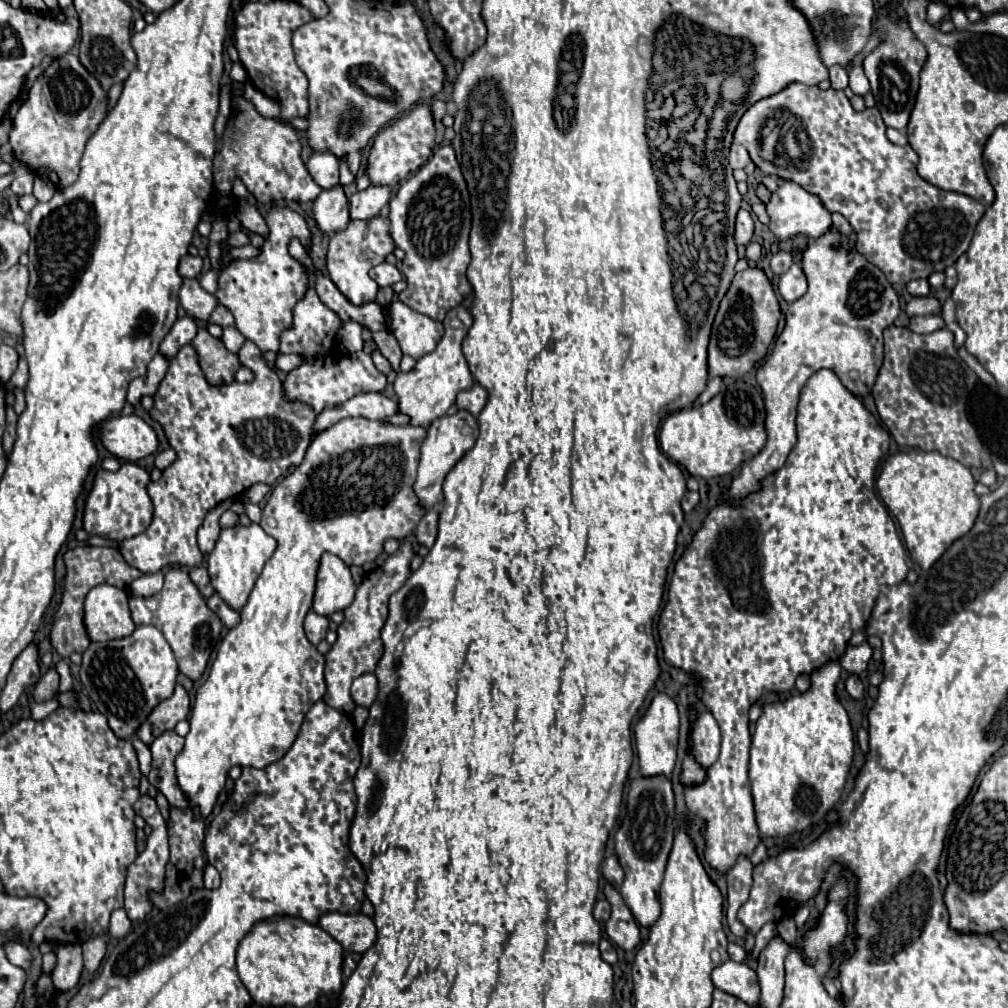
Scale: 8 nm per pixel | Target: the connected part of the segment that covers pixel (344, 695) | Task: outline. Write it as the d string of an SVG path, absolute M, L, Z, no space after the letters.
M401 542L395 554L387 556L387 560L369 572L363 582L357 586L355 600L349 608L343 610L345 618L337 628L337 642L331 646L331 650L325 654L325 686L327 692L323 700L331 704L331 708L351 714L355 710L355 702L351 700L349 688L351 682L367 672L373 672L377 668L377 662L383 656L383 642L381 642L381 628L387 620L389 614L389 596L397 592L405 580L411 576L411 558L413 558L413 544L411 542Z

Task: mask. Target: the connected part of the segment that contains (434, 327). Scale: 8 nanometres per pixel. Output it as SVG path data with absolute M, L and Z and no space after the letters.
M395 300L389 308L387 330L391 330L391 334L397 338L403 354L409 354L415 360L433 352L445 334L441 322L411 310L399 300Z

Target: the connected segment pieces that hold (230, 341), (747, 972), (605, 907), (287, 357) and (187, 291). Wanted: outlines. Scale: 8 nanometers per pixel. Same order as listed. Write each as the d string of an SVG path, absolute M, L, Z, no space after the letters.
M231 326L231 328L225 328L223 330L223 344L225 344L225 348L229 350L229 352L239 352L239 346L243 346L243 334L235 328L235 326Z
M727 960L711 972L711 982L715 988L743 1000L749 1006L759 1002L759 982L753 968L743 962Z
M606 899L598 900L594 906L593 915L599 922L606 922L610 918L611 907Z
M279 354L279 358L277 358L277 368L279 370L283 370L283 372L291 372L293 368L297 368L297 366L301 366L305 362L305 358L301 356L301 354Z
M183 280L181 292L179 292L179 304L187 312L187 316L207 320L213 308L217 306L217 298L205 292L199 280Z

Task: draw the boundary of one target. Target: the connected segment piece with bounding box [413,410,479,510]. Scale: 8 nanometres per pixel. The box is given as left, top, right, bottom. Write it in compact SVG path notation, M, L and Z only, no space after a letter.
M459 410L453 416L443 416L437 418L429 430L427 430L427 438L421 446L421 460L419 460L419 472L417 472L417 480L413 484L413 492L419 498L419 506L421 508L433 508L435 504L443 502L443 490L441 484L447 476L447 472L461 460L463 452L471 450L475 446L475 440L479 436L479 426L477 426L477 418L473 418L469 412Z

